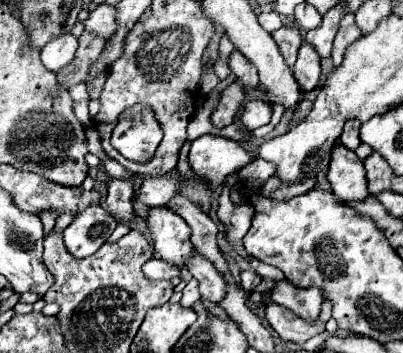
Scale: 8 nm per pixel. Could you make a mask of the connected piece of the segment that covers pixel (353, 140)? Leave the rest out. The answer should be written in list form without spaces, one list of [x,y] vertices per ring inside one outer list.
[[[348,120],[344,126],[344,132],[340,136],[340,142],[348,148],[348,150],[356,150],[362,142],[360,142],[360,120]]]

